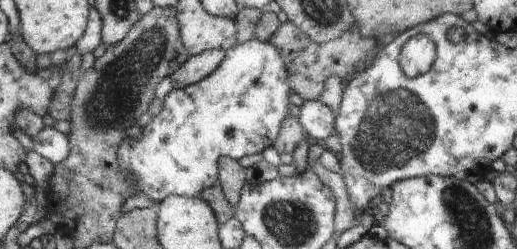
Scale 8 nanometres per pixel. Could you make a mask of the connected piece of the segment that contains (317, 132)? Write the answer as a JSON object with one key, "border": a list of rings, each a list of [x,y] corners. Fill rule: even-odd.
{"border":[[[318,100],[304,101],[299,108],[298,119],[305,135],[312,143],[324,143],[326,137],[334,134],[334,113],[324,102]]]}

